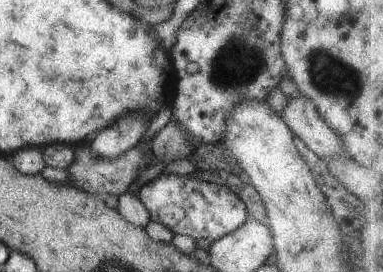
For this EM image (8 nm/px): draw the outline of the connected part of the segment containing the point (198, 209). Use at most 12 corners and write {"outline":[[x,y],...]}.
{"outline":[[161,174],[140,189],[150,219],[218,240],[248,219],[227,186]]}

